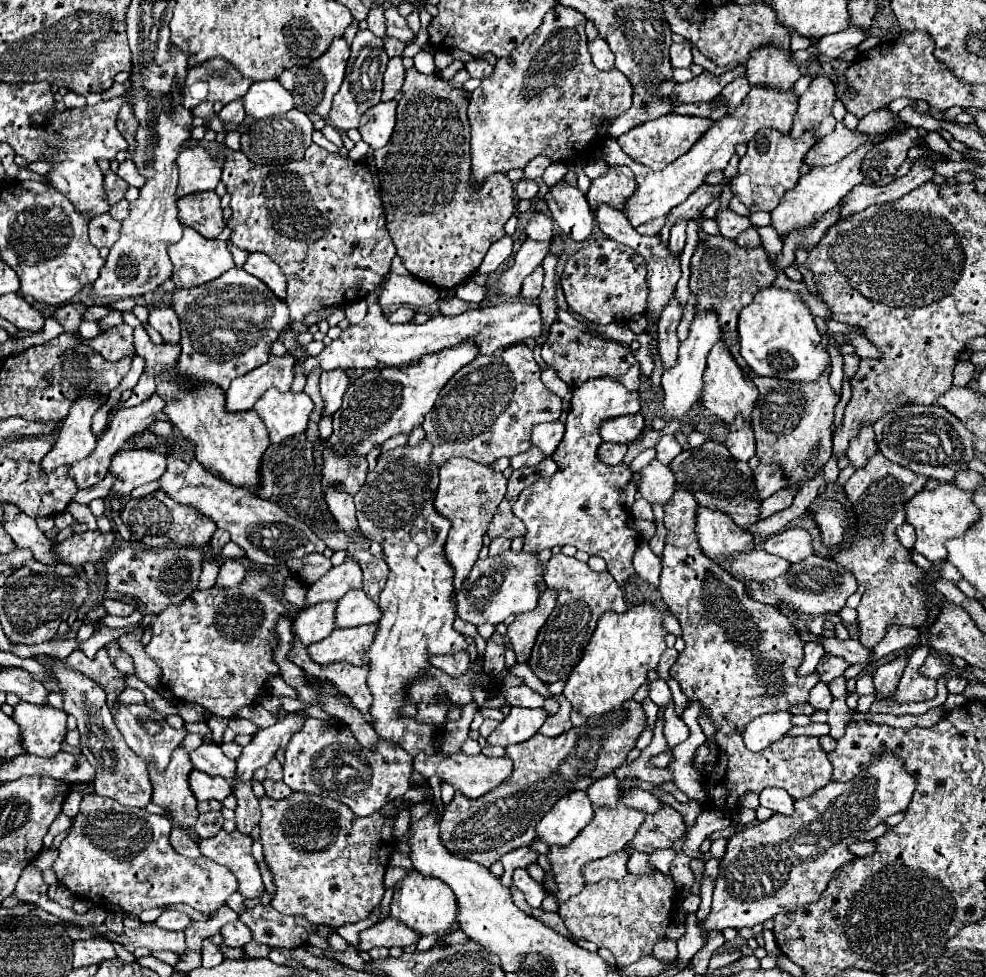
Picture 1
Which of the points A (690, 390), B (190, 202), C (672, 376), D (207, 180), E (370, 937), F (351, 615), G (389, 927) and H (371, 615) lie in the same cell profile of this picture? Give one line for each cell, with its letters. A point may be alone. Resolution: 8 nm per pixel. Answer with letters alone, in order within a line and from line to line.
A C
B
D
E G
F H

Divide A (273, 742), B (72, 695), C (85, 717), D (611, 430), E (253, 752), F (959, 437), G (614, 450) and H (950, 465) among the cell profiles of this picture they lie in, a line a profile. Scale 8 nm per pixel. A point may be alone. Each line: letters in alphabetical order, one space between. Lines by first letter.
A E
B C
D
F H
G

